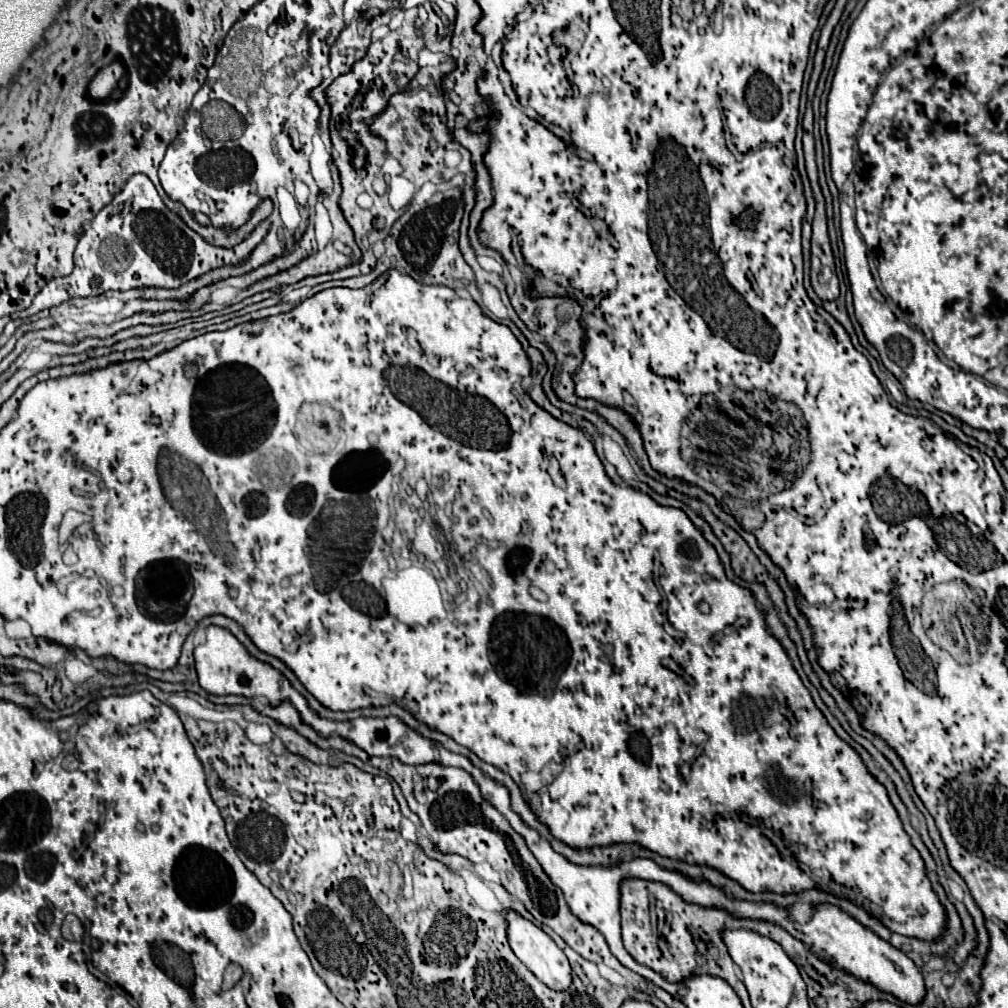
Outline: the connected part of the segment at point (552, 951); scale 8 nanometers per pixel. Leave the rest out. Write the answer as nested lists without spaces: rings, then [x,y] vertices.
[[[507,909],[503,913],[505,923],[507,923],[507,939],[509,945],[513,949],[513,953],[521,959],[521,963],[545,985],[549,985],[555,991],[563,991],[571,985],[571,967],[569,961],[565,957],[565,953],[555,945],[555,941],[541,929],[537,927],[533,921],[525,919],[523,915],[519,915],[515,909]]]

